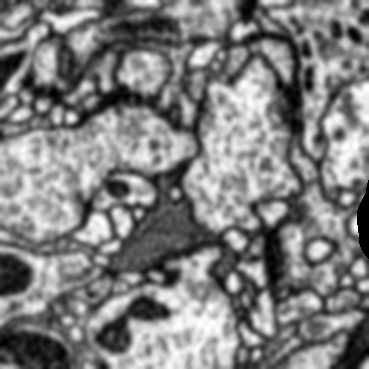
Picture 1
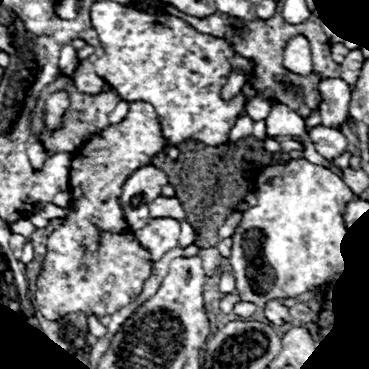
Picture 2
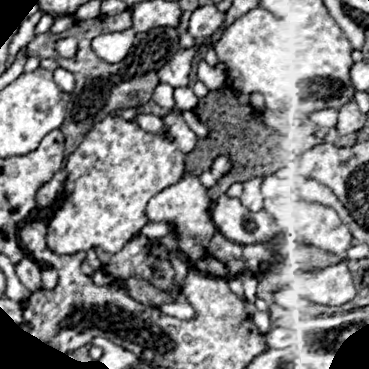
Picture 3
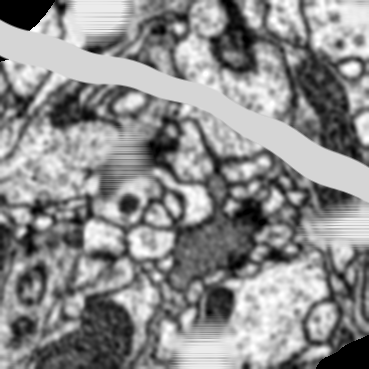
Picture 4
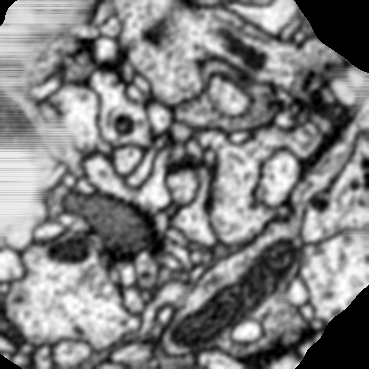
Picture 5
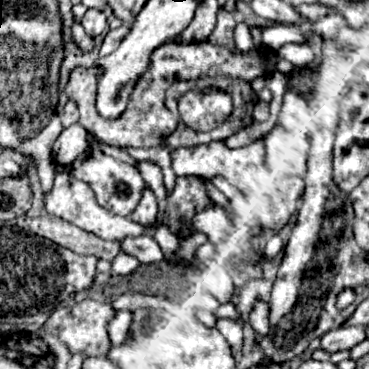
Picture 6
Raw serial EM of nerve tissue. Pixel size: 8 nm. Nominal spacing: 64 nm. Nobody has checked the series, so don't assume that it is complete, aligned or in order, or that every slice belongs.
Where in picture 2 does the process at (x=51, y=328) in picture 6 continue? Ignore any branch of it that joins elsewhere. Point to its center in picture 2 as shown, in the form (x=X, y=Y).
(x=228, y=302)

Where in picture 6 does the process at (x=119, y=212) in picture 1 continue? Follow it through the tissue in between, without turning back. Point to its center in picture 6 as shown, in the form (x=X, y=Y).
(x=147, y=210)

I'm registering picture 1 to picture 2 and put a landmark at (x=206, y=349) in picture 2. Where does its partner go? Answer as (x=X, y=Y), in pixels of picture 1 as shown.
(x=22, y=323)

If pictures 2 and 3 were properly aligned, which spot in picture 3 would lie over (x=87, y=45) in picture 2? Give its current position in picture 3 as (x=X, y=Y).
(x=87, y=257)

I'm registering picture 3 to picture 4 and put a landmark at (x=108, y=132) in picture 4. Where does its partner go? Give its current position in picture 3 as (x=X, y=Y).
(x=189, y=280)

